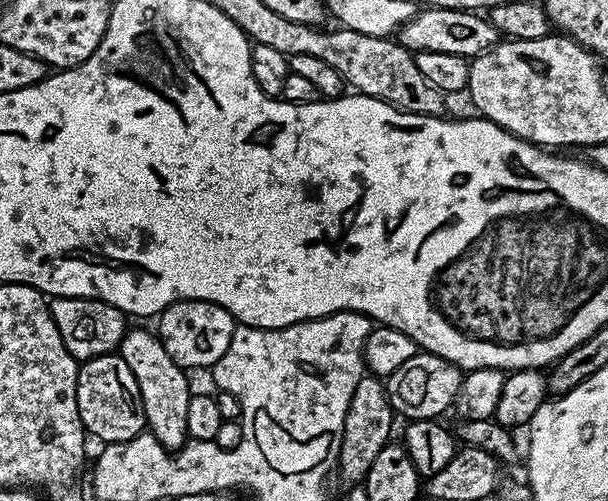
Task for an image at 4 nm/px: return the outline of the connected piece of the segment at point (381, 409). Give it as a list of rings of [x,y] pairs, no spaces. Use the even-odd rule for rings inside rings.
[[[371,374],[361,376],[358,386],[354,386],[354,398],[350,398],[344,429],[340,435],[338,476],[340,472],[346,483],[359,485],[368,475],[374,458],[378,458],[380,451],[390,443],[391,436],[388,435],[392,432],[392,420],[394,413],[384,389],[384,380]]]

